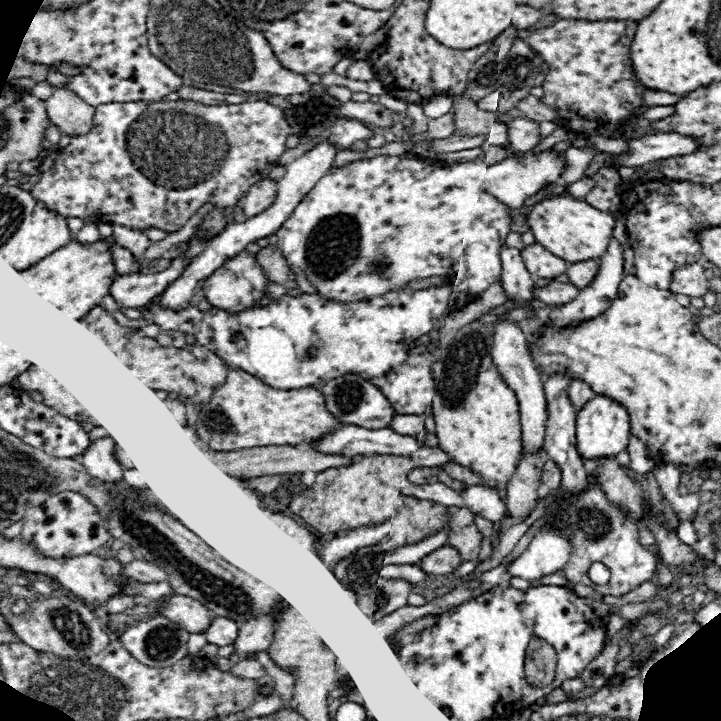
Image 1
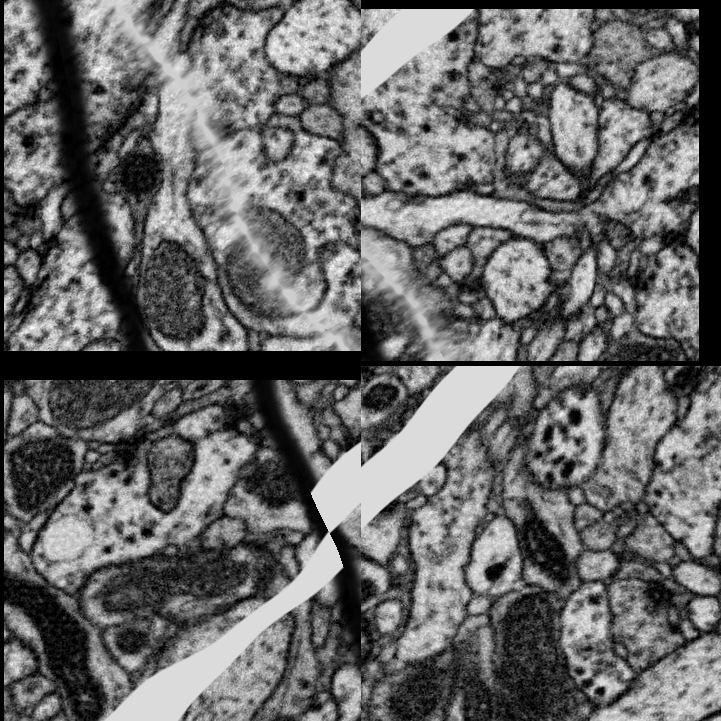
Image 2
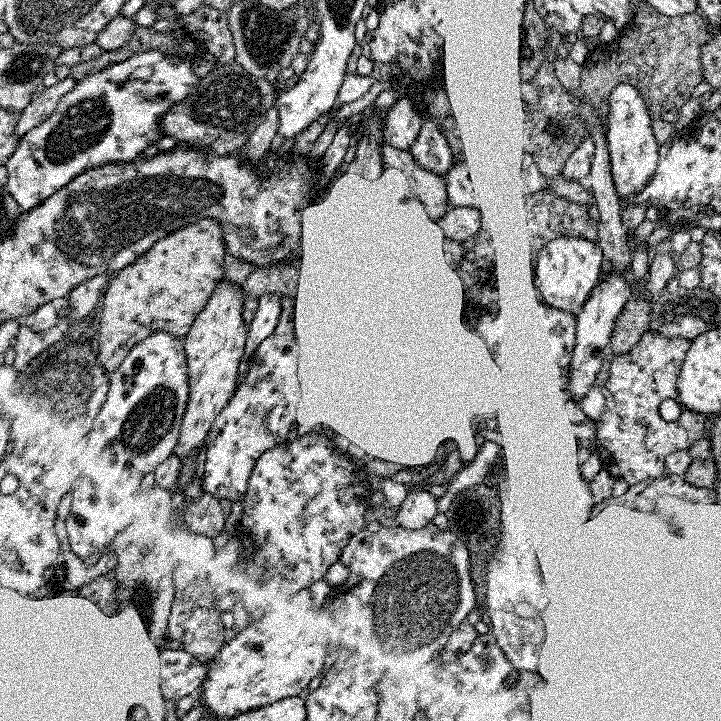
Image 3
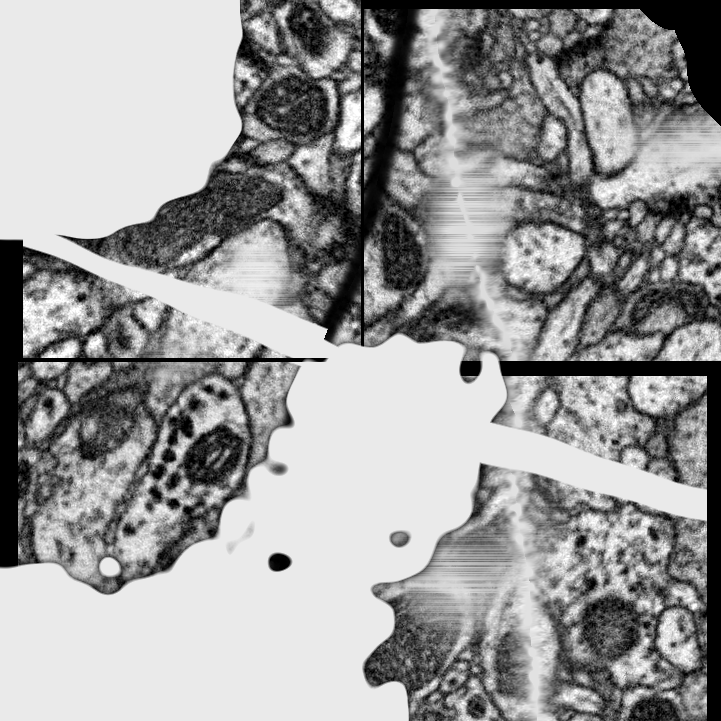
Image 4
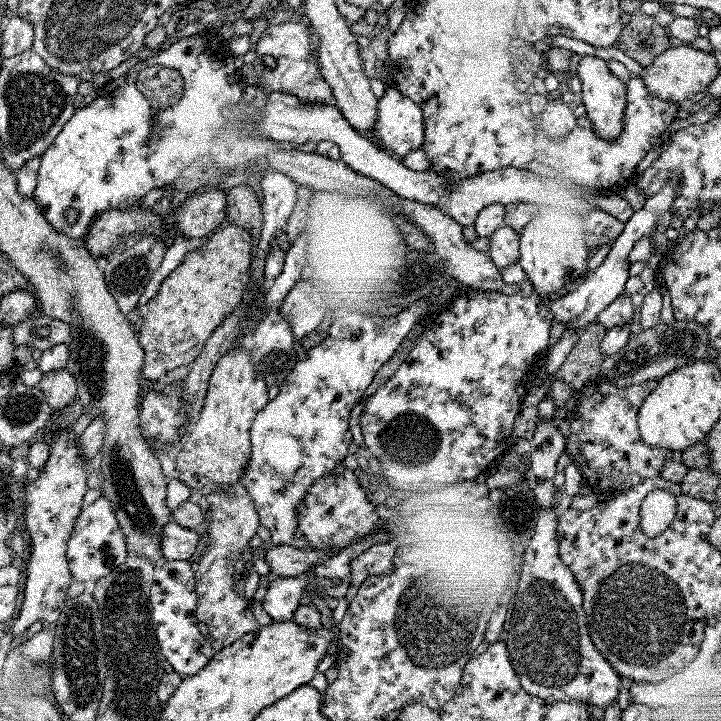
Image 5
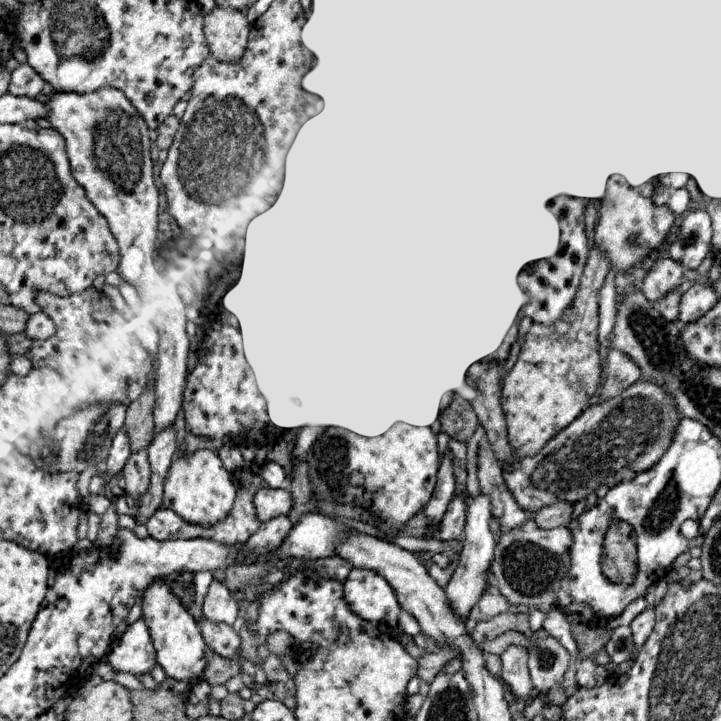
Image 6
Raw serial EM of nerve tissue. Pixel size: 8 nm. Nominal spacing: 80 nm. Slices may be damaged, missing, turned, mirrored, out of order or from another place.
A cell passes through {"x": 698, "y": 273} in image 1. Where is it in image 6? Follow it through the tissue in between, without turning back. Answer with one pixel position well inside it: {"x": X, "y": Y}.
{"x": 219, "y": 604}

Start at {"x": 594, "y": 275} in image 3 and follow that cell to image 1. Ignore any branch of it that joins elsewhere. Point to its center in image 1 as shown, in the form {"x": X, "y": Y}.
{"x": 572, "y": 230}

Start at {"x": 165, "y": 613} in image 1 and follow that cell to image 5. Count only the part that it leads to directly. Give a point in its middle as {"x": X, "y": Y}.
{"x": 59, "y": 386}

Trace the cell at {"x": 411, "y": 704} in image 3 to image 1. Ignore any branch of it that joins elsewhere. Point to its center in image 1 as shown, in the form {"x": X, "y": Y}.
{"x": 68, "y": 113}

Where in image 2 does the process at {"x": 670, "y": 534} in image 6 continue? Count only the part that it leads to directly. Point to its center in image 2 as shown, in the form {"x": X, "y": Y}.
{"x": 103, "y": 522}

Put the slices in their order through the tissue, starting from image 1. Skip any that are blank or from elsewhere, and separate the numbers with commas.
1, 5, 2, 6, 4, 3

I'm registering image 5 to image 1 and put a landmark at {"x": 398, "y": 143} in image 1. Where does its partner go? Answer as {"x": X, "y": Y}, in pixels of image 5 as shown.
{"x": 525, "y": 425}

